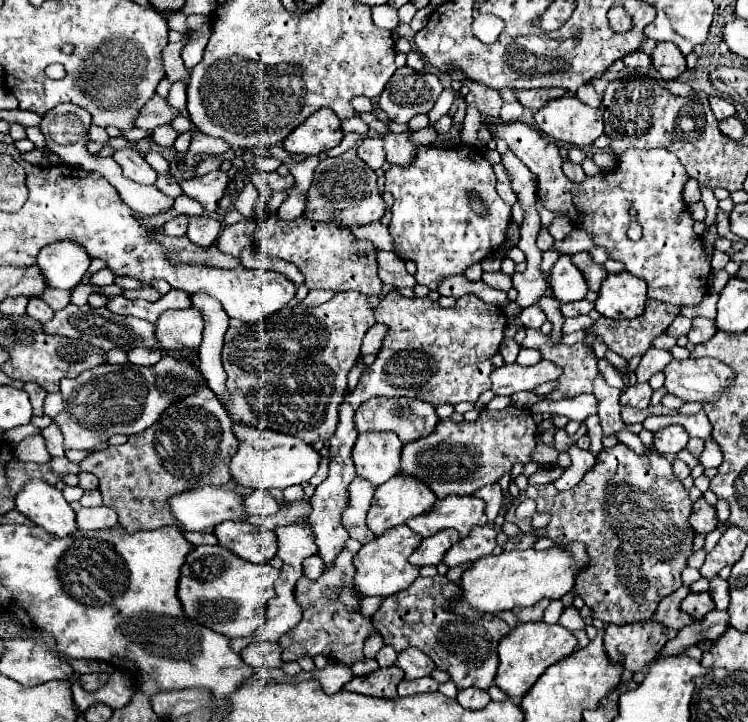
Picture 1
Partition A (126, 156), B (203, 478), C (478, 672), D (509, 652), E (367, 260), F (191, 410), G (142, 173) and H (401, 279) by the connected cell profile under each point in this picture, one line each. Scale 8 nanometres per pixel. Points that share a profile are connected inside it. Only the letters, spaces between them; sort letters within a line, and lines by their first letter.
A G
B F
C
D
E
H

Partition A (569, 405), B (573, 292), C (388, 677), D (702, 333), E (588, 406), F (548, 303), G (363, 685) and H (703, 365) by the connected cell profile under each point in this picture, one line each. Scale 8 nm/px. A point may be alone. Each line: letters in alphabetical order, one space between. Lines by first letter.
A E
B
C G
D
F
H

